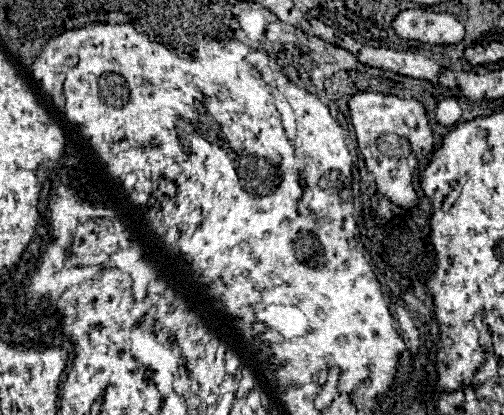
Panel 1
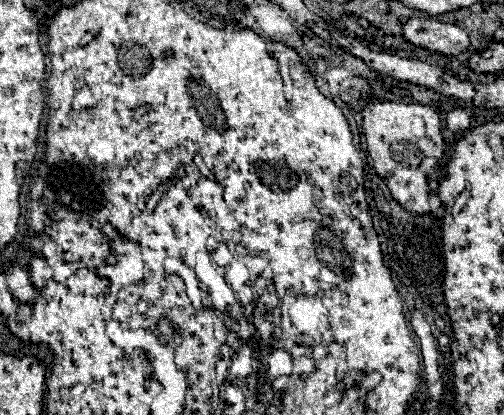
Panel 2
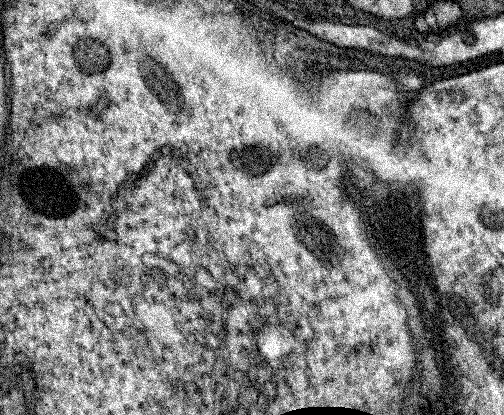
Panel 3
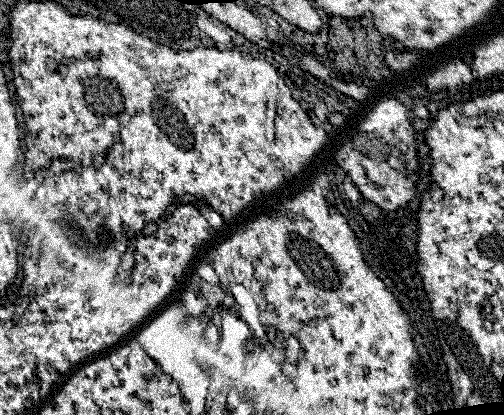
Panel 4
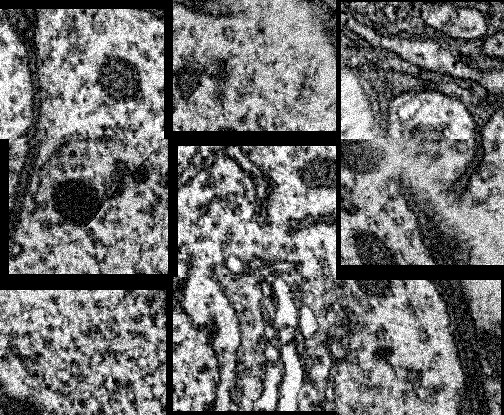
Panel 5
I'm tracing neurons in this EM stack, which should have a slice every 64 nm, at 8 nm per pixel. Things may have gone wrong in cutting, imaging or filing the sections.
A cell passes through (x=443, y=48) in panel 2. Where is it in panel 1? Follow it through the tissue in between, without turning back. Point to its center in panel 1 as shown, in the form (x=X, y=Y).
(x=431, y=27)

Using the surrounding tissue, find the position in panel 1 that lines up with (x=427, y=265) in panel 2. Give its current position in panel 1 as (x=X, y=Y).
(x=418, y=261)

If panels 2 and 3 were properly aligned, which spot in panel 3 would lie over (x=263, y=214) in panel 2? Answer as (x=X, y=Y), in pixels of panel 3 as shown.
(x=237, y=200)

